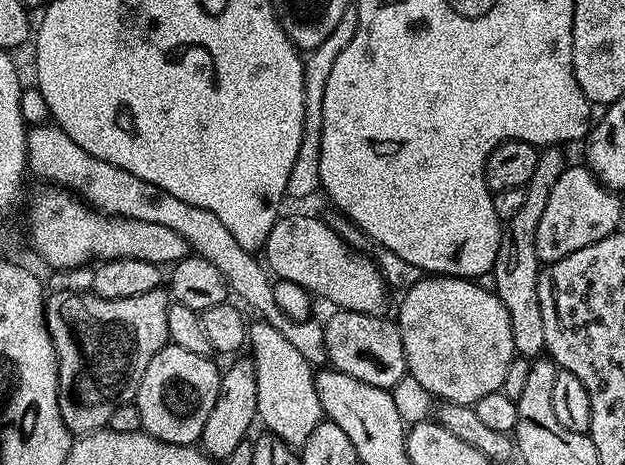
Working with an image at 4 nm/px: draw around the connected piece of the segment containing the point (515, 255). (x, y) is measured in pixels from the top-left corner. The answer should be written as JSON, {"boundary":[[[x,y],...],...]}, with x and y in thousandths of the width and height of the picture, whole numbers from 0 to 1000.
{"boundary":[[[874,316],[862,327],[858,368],[838,400],[838,437],[819,471],[808,477],[803,495],[803,520],[794,540],[794,566],[787,581],[790,596],[789,628],[797,632],[806,669],[813,669],[813,695],[819,703],[819,738],[830,768],[861,772],[874,759],[870,738],[870,677],[864,669],[864,626],[861,589],[864,563],[858,548],[858,488],[864,488],[864,462],[870,462],[870,443],[877,439],[877,419],[890,402],[890,385],[909,359],[909,344],[893,316]]]}

